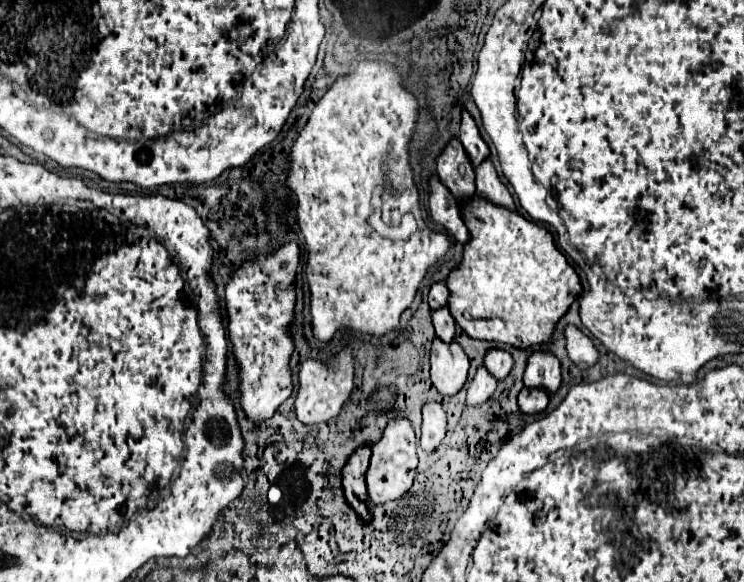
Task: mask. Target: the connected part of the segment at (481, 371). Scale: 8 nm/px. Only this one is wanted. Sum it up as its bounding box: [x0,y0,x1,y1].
[467,365,497,405]

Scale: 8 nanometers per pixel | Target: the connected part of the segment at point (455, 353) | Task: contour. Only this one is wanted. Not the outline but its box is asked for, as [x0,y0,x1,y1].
[431,337,469,395]

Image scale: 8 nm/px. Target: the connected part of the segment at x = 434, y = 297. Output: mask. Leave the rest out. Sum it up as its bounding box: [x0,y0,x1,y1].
[429,281,449,309]

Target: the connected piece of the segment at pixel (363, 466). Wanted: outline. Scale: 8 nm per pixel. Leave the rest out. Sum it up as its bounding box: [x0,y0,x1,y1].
[343,445,371,521]

